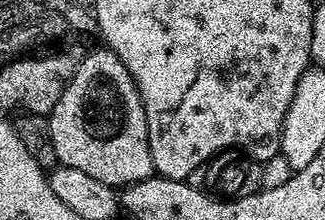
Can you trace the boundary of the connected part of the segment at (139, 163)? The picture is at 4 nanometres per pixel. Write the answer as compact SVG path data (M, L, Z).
M99 49L85 53L74 76L64 85L58 104L46 116L48 131L59 165L79 168L102 184L123 188L154 174L146 112L126 66L113 50Z

